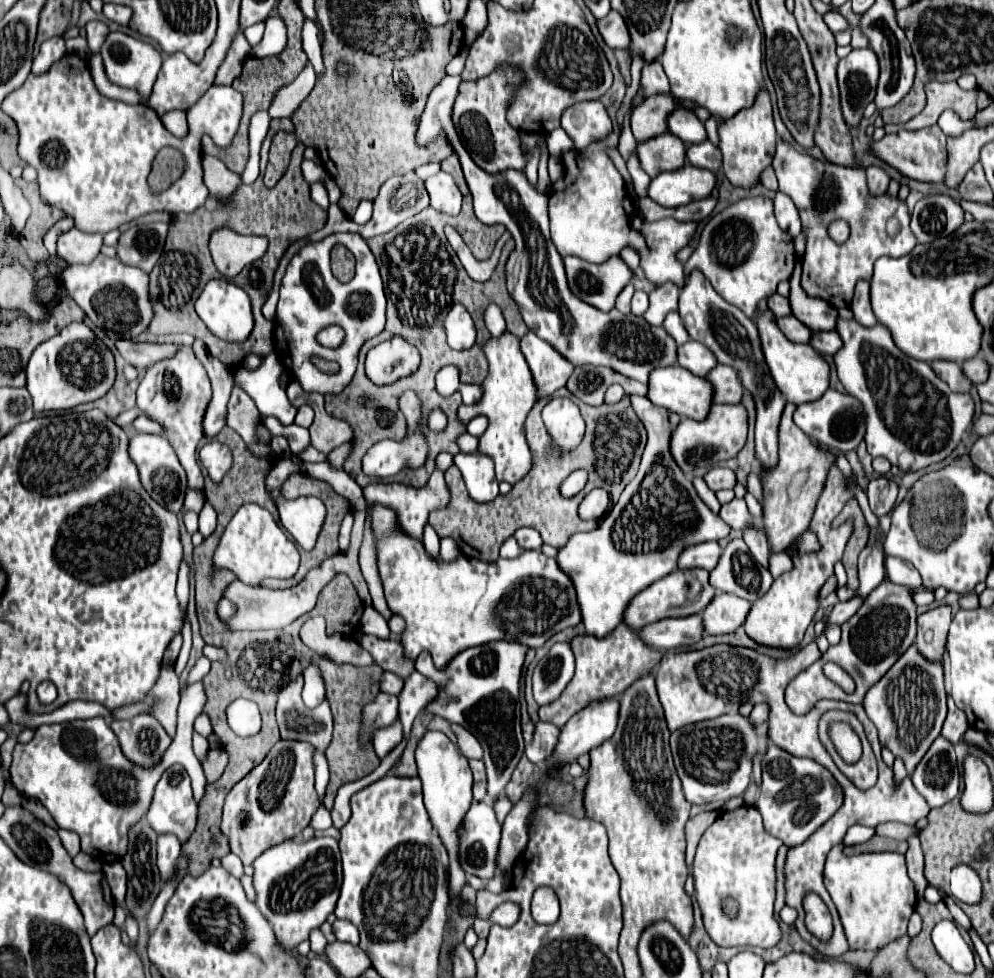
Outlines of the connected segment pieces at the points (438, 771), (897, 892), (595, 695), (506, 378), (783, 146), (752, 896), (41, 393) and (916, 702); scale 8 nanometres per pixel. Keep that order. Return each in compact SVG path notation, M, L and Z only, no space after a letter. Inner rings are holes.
M428 730L420 738L416 746L416 764L418 764L418 776L422 780L426 810L450 854L450 874L448 874L450 892L458 898L460 888L466 884L466 874L462 872L458 864L458 832L456 830L458 830L458 824L462 822L462 816L468 812L472 804L472 772L470 772L468 760L458 752L458 748L448 740L448 736L434 730Z
M842 844L834 846L828 854L826 860L826 868L824 868L824 886L832 898L832 902L836 904L838 912L840 912L840 920L848 938L848 944L852 950L878 950L884 944L900 938L906 934L906 926L908 926L908 918L914 912L916 906L916 890L912 880L906 874L906 860L902 854L896 852L882 852L882 854L858 854L858 856L842 856Z
M620 624L618 628L614 628L604 638L596 638L590 634L574 636L570 640L570 648L576 656L576 674L570 680L570 684L566 686L566 690L562 692L562 696L558 700L554 700L552 704L542 706L538 712L542 722L550 722L558 728L562 724L566 724L576 712L586 708L590 702L616 698L634 680L638 680L638 676L644 676L644 672L652 670L662 660L662 652L654 652L652 648L646 648L638 640L636 630L628 628L626 624Z
M504 332L498 338L488 338L482 344L482 350L488 358L490 370L486 380L482 382L482 398L480 402L458 408L458 420L468 424L474 416L484 414L488 418L488 430L478 440L478 452L492 458L496 468L496 480L516 484L522 480L532 466L532 454L524 438L524 420L536 402L534 382L530 380L530 368L526 368L526 360L518 348L518 338L510 332Z
M778 138L778 142L776 142L776 154L774 154L772 168L776 172L780 192L784 192L786 196L790 196L794 200L794 204L800 212L802 232L806 234L806 252L802 258L802 288L806 290L806 294L822 298L836 308L844 308L850 304L850 300L854 296L856 280L858 278L870 280L872 266L878 258L882 258L882 256L900 258L900 256L910 254L912 248L916 246L914 234L910 232L910 226L908 226L910 214L908 214L906 202L892 198L888 194L878 196L878 200L870 200L870 194L866 192L866 174L862 168L846 168L846 166L832 164L828 160L818 160L818 158L810 156L808 152L798 152L790 142L786 142L782 138ZM834 220L844 220L850 226L850 236L842 244L836 244L828 236L828 226Z
M754 806L722 812L702 834L692 864L692 876L704 928L718 946L752 944L770 948L780 940L780 922L774 918L774 862L780 846L782 840L764 830L762 816ZM724 898L736 898L740 904L740 912L734 920L722 912Z
M74 322L62 332L42 342L30 356L26 366L26 390L32 396L36 412L68 410L84 402L102 398L114 384L114 358L102 340L84 324Z
M910 646L902 658L886 672L874 686L868 688L862 702L868 718L878 728L878 738L896 758L902 758L908 776L932 746L946 718L946 690L942 664L930 664L918 656L918 650Z

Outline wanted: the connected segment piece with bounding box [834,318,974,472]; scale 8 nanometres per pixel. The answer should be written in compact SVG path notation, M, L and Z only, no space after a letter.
M838 318L836 332L842 338L842 348L834 354L838 378L846 392L864 408L864 440L870 456L884 456L902 472L922 470L950 456L972 424L972 396L952 392L948 384L942 384L934 376L928 362L908 358L900 352L882 324L866 328L854 318Z

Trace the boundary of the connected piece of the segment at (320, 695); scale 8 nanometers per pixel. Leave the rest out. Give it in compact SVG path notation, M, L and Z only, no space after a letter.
M308 666L304 670L304 704L308 708L316 708L325 698L324 681L321 672L316 666Z

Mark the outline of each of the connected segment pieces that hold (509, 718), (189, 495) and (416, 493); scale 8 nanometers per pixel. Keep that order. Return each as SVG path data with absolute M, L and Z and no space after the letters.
M490 642L466 648L456 654L444 670L434 668L428 652L416 658L416 670L426 678L436 672L450 672L450 680L440 688L438 696L424 708L424 712L446 718L448 722L464 726L472 732L484 748L484 764L488 774L488 798L494 802L502 796L518 760L524 754L524 740L520 730L520 674L526 646L518 642Z
M188 488L186 492L186 502L184 502L184 512L186 510L200 510L204 504L204 494L196 488Z
M434 470L434 474L430 476L428 484L422 488L414 488L414 486L406 486L406 484L368 484L364 488L364 496L368 498L368 504L372 506L372 502L384 504L388 508L394 508L400 520L400 526L406 534L410 534L412 538L422 540L422 528L428 522L428 514L434 508L442 508L448 504L448 488L444 482L444 474L440 470Z

